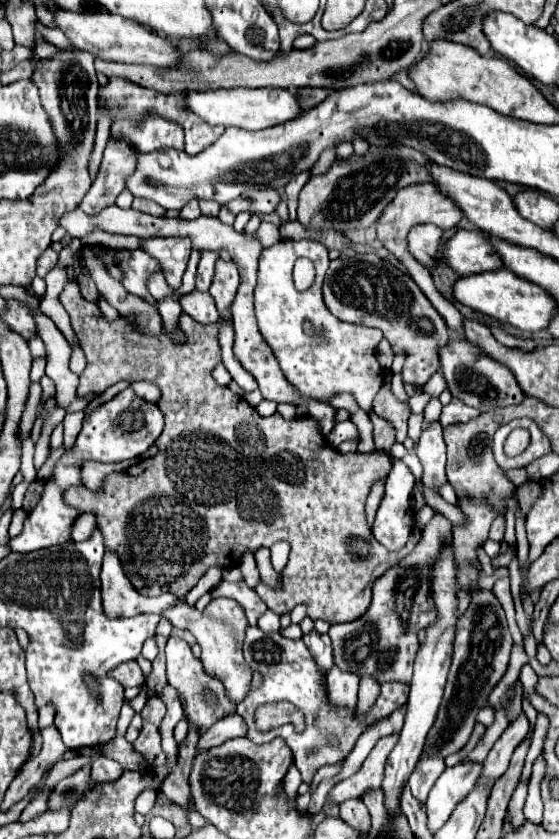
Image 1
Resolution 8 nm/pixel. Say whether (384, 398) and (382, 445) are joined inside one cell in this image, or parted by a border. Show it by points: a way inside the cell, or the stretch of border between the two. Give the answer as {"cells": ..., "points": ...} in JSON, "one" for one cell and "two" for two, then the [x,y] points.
{"cells":"two","points":[[371,412],[375,412],[375,415],[378,415],[379,417],[381,417],[381,419],[385,419],[385,421],[388,421],[395,428],[396,441]]}

